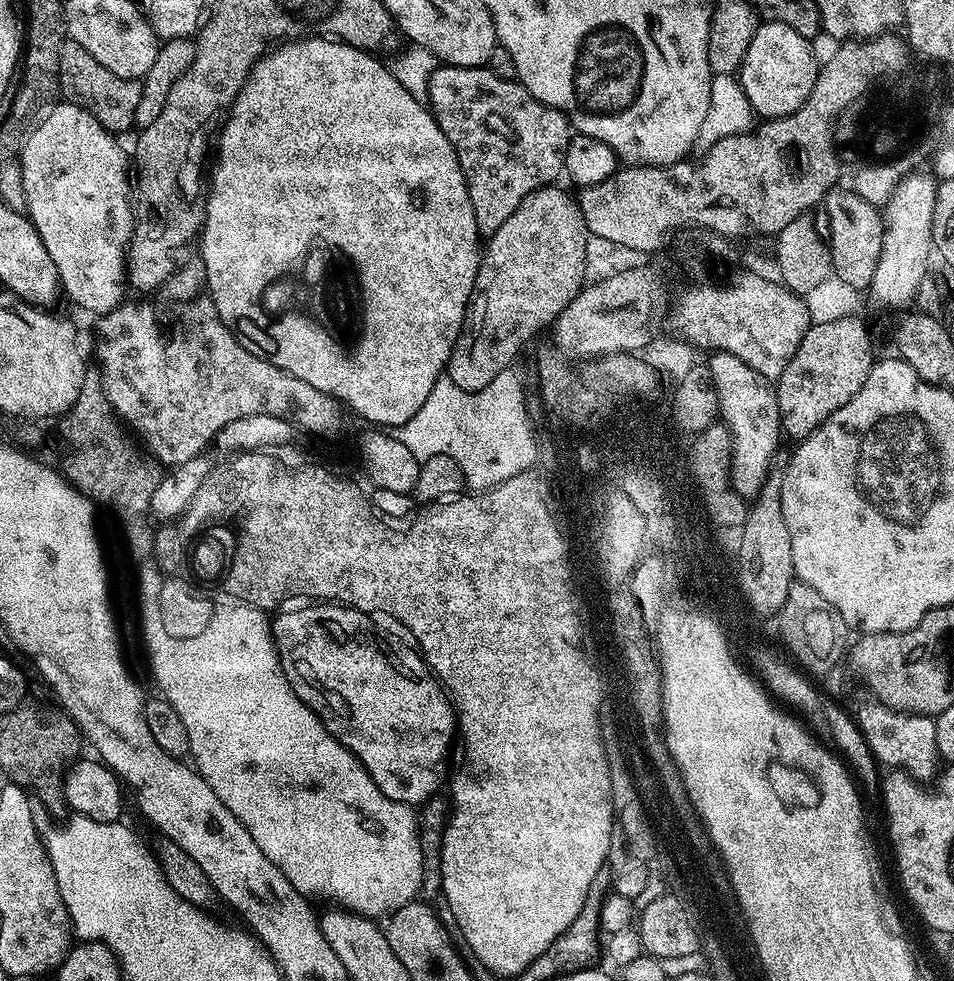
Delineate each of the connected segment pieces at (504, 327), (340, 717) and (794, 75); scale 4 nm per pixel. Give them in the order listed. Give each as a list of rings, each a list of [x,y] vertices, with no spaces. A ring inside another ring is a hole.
[[[560,186],[539,188],[530,193],[523,202],[498,226],[493,236],[487,237],[482,252],[478,278],[474,282],[472,303],[464,318],[464,329],[454,342],[454,350],[448,359],[446,375],[465,392],[480,391],[490,385],[503,371],[511,369],[516,355],[527,340],[535,338],[540,331],[555,324],[558,314],[570,306],[570,302],[585,287],[586,244],[589,230],[582,218],[577,197],[563,192]]]
[[[316,602],[308,607],[312,608],[277,611],[276,620],[274,616],[270,624],[288,685],[296,691],[300,701],[328,725],[328,731],[340,744],[360,759],[361,766],[386,798],[413,806],[423,805],[441,791],[444,759],[458,724],[445,689],[432,675],[432,669],[425,664],[419,651],[383,636],[371,615],[335,602]],[[324,696],[328,700],[341,700],[344,712],[324,712]]]
[[[764,22],[757,27],[754,34],[754,42],[750,42],[750,50],[746,50],[746,58],[742,62],[738,79],[742,90],[753,113],[760,118],[775,118],[777,116],[789,116],[794,114],[810,98],[810,94],[816,85],[816,73],[818,60],[812,53],[813,45],[798,30],[790,30],[790,26],[782,26],[782,22]]]

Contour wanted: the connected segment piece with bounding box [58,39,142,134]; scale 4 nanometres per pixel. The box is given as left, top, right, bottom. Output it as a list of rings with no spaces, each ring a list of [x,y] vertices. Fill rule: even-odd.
[[[65,40],[62,46],[62,58],[58,58],[60,71],[60,95],[69,104],[77,104],[102,125],[107,132],[121,134],[136,123],[138,102],[142,99],[142,83],[138,80],[118,78],[118,74],[110,74],[102,62],[97,62],[78,42]]]

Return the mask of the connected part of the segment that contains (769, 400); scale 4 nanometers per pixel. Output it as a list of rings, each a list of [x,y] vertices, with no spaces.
[[[716,350],[707,357],[708,369],[712,371],[712,377],[719,392],[720,414],[719,419],[728,425],[732,432],[732,479],[736,486],[736,492],[745,498],[755,498],[764,485],[764,479],[768,477],[773,467],[772,459],[776,456],[776,447],[782,441],[782,429],[780,427],[780,411],[778,410],[778,398],[773,381],[767,380],[758,370],[750,370],[742,358],[736,358],[732,352]]]

